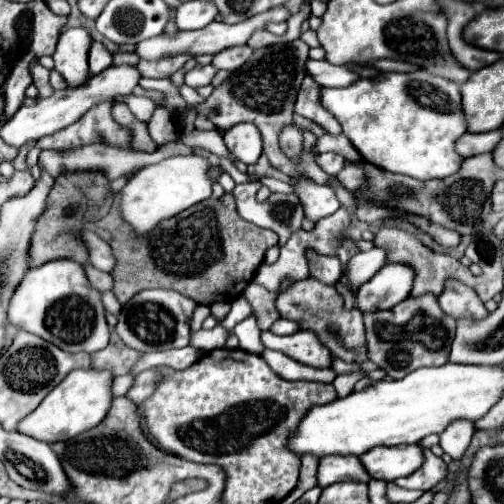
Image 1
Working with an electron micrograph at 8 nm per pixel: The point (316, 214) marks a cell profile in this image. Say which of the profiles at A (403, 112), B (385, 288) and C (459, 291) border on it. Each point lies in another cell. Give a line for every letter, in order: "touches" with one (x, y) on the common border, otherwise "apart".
A: apart
B: apart
C: apart

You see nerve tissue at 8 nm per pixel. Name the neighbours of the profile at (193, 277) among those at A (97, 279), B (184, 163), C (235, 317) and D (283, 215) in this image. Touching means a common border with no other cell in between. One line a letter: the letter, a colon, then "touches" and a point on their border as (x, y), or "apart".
A: touches (112, 280)
B: touches (131, 227)
C: touches (235, 297)
D: touches (252, 222)

